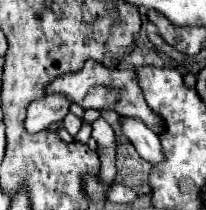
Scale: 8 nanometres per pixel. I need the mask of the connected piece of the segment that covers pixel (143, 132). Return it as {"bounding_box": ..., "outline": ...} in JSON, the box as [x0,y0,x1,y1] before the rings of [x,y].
{"bounding_box":[122,118,164,166],"outline":[[[122,118],[122,132],[130,138],[130,142],[134,144],[136,152],[152,166],[164,162],[164,152],[162,152],[162,144],[158,134],[154,134],[148,126],[144,126],[140,120],[132,120],[132,118]]]}

